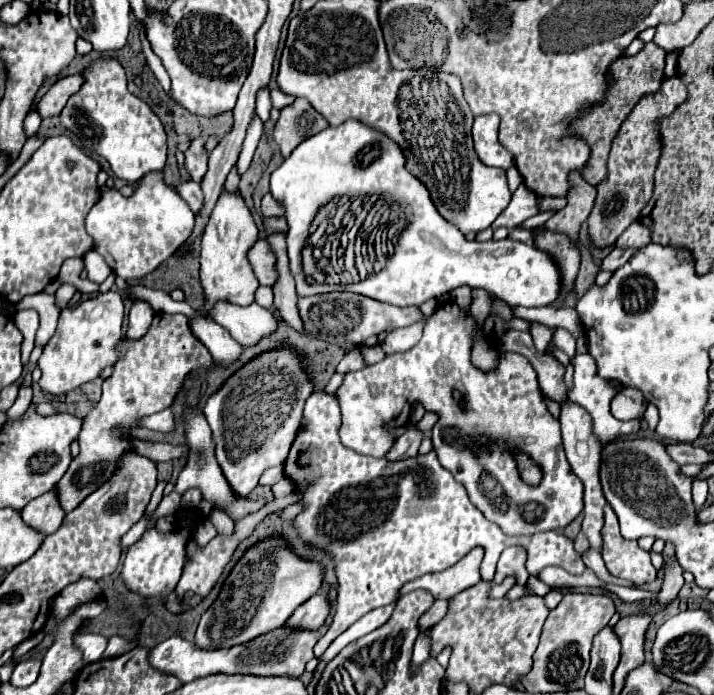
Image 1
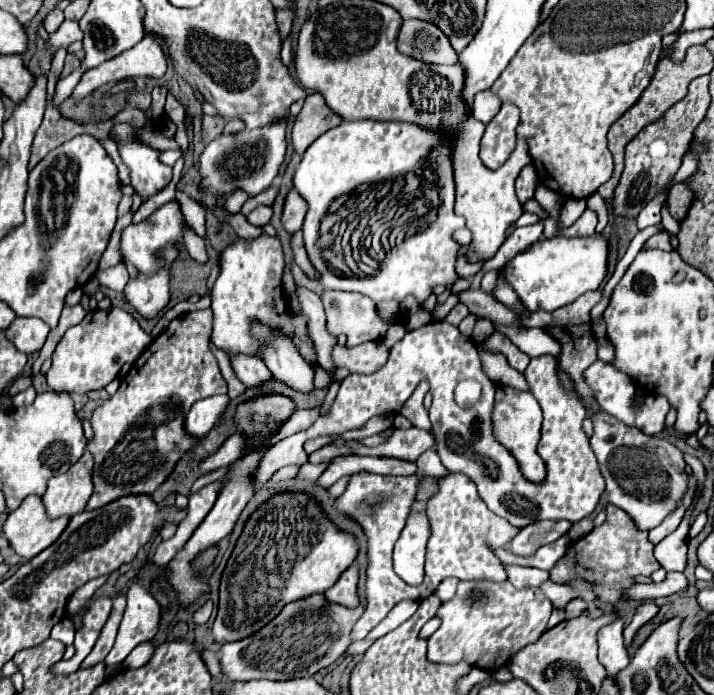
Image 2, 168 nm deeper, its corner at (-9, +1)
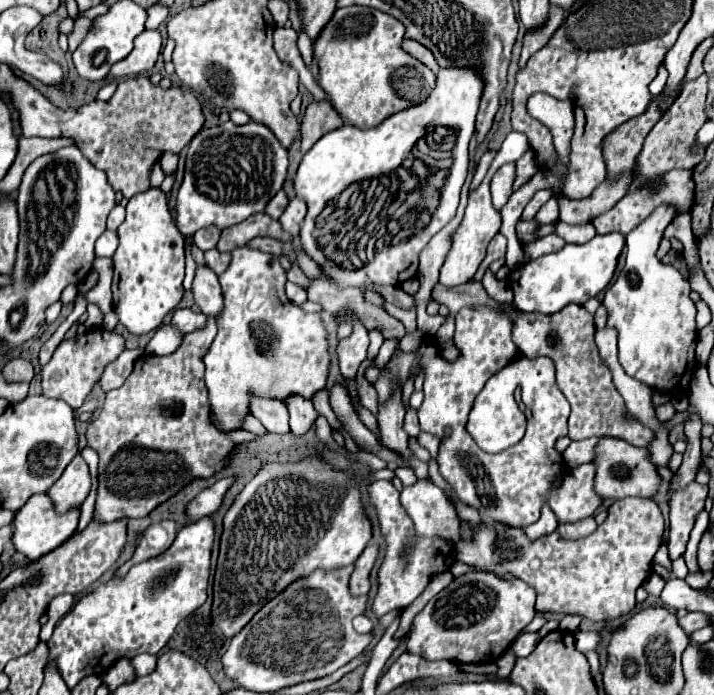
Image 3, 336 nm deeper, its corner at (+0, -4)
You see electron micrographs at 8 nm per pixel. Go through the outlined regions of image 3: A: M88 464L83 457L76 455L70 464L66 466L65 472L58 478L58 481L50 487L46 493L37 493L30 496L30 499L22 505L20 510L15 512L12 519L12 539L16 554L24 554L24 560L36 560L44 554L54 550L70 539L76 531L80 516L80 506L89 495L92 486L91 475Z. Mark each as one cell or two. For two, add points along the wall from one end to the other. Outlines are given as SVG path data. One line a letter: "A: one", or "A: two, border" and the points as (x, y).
A: two, border (46, 493), (57, 512), (63, 513), (72, 508), (78, 509)

